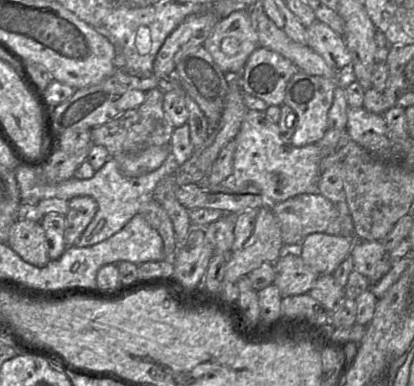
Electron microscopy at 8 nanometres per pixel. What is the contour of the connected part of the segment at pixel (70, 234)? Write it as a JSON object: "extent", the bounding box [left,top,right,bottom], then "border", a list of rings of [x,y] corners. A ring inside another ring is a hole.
{"extent":[64,196,97,248],"border":[[[77,196],[69,201],[64,229],[64,241],[67,248],[74,246],[92,221],[97,209],[96,201],[89,196]]]}

